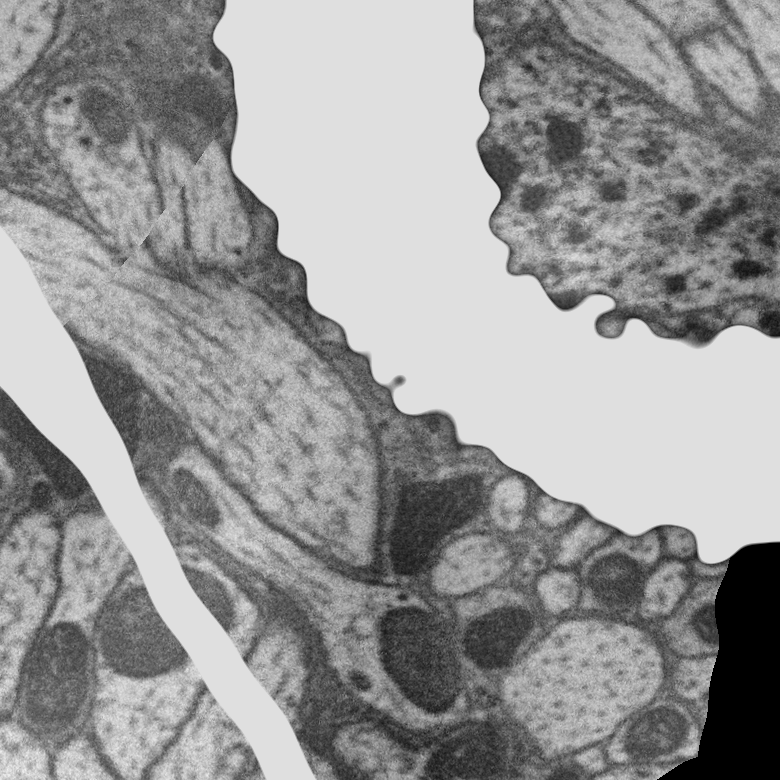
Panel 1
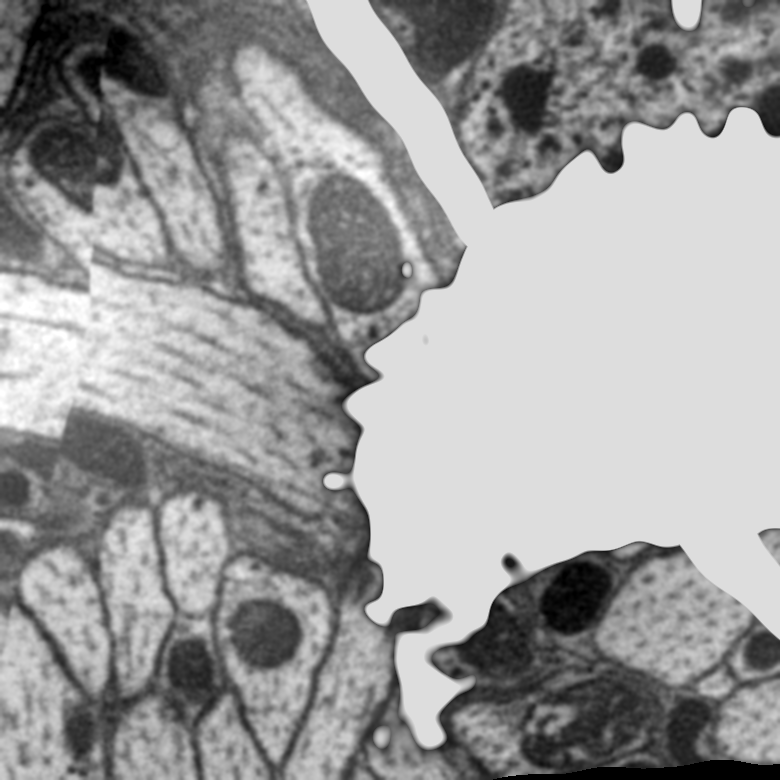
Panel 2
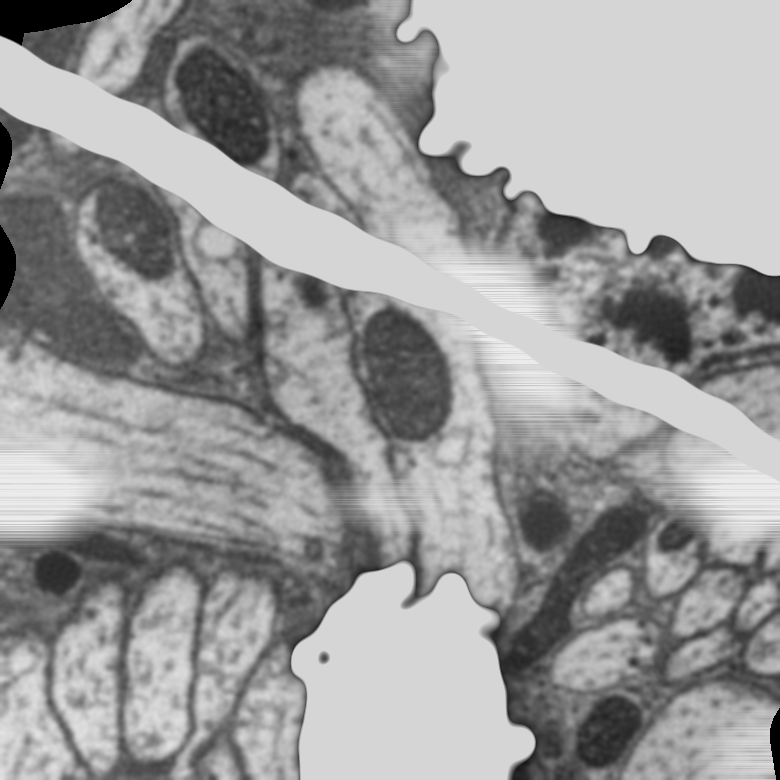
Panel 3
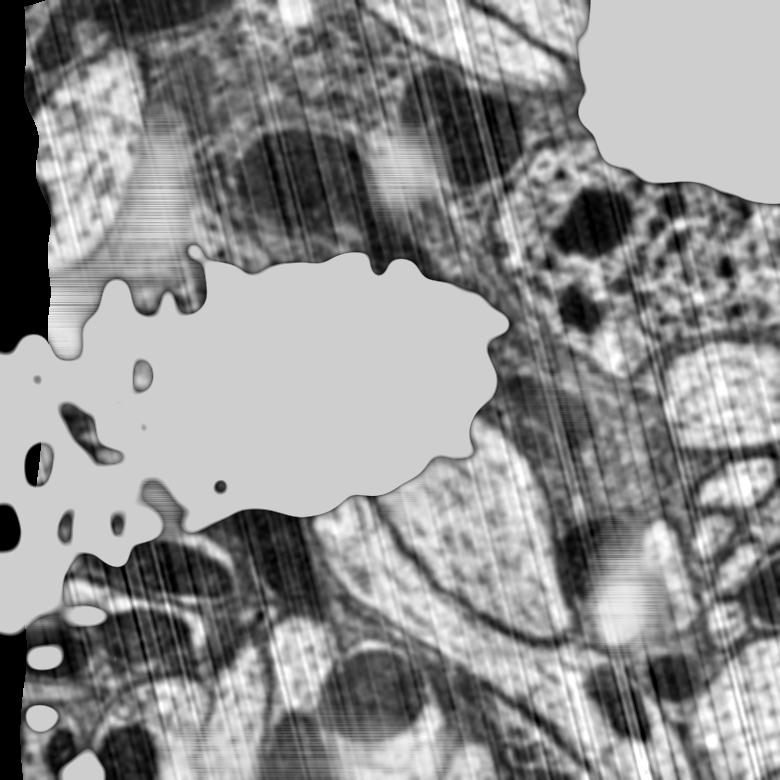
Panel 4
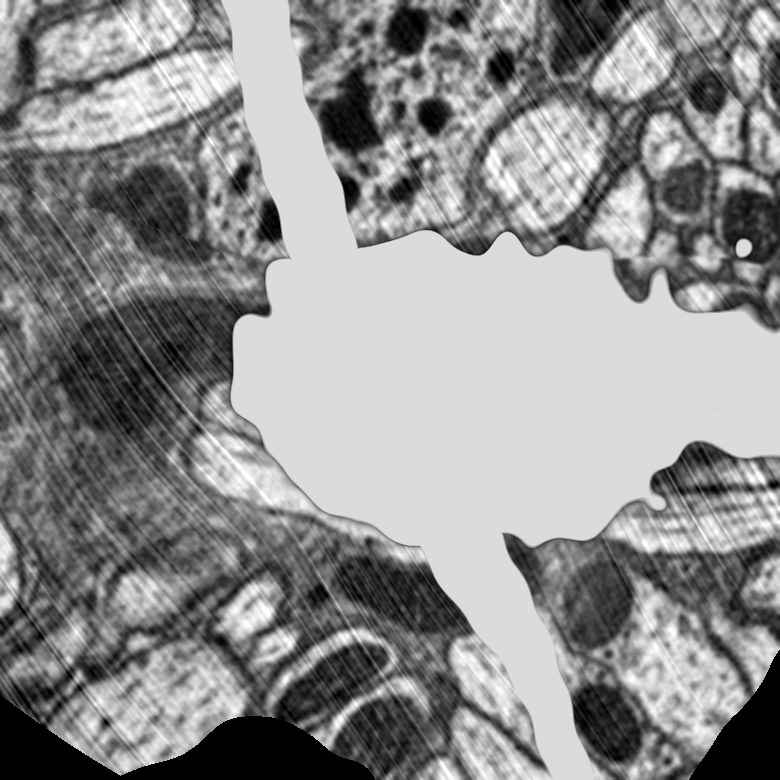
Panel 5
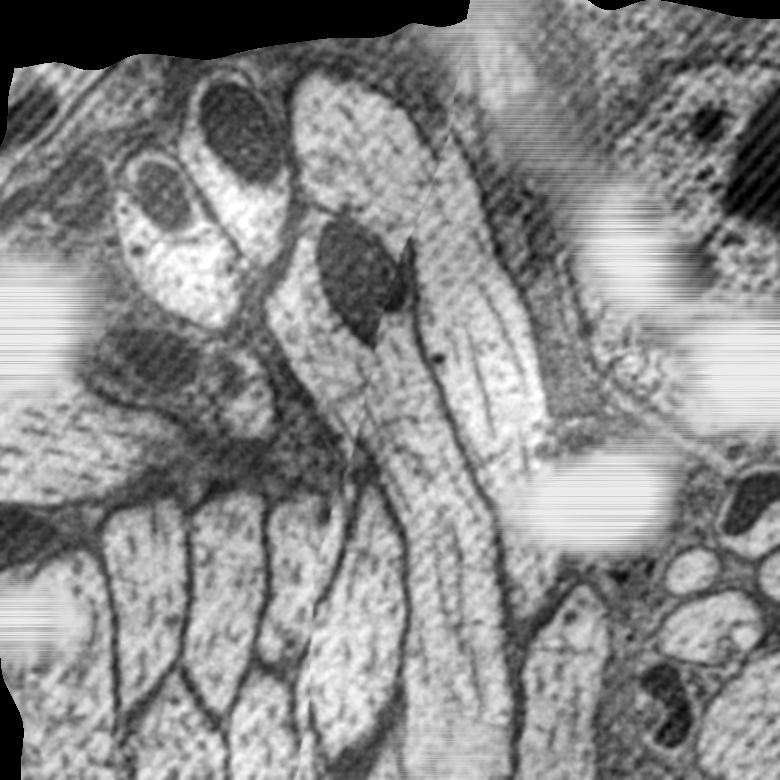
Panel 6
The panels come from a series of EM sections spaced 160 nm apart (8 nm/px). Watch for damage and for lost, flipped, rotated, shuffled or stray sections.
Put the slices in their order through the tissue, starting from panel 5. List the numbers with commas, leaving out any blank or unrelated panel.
5, 4, 1, 2, 3, 6

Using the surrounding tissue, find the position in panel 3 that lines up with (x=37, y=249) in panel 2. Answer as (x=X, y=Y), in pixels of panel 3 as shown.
(x=93, y=330)

